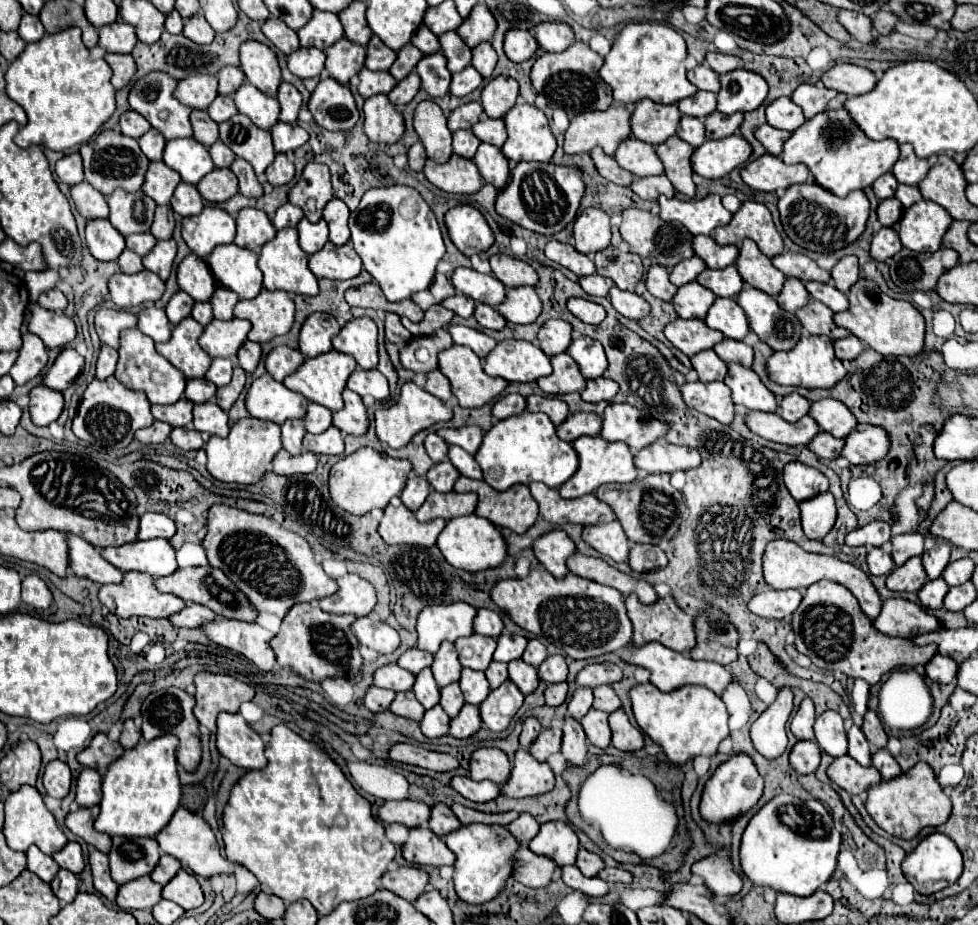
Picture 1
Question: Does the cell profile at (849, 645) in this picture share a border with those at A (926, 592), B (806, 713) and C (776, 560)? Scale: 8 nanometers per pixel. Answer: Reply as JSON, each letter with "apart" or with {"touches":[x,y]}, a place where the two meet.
{"A":"apart","B":"apart","C":{"touches":[850,592]}}

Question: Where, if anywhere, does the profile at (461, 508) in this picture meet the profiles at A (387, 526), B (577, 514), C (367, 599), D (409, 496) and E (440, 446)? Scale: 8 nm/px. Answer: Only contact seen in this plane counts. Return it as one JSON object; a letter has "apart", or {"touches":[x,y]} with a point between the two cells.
{"A":{"touches":[429,520]},"B":"apart","C":"apart","D":{"touches":[423,502]},"E":"apart"}

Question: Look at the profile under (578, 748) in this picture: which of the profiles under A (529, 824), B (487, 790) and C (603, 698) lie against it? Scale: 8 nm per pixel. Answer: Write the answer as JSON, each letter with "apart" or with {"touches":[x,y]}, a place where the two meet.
{"A":"apart","B":"apart","C":"apart"}

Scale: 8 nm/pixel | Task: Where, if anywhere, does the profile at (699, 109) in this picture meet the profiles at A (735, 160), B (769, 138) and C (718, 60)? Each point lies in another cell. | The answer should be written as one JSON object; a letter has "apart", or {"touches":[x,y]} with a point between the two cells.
{"A":"apart","B":"apart","C":"apart"}

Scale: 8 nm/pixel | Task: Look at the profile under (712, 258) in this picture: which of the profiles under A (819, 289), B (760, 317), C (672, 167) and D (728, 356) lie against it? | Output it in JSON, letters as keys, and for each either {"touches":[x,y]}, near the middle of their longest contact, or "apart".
{"A":"apart","B":"apart","C":"apart","D":"apart"}

